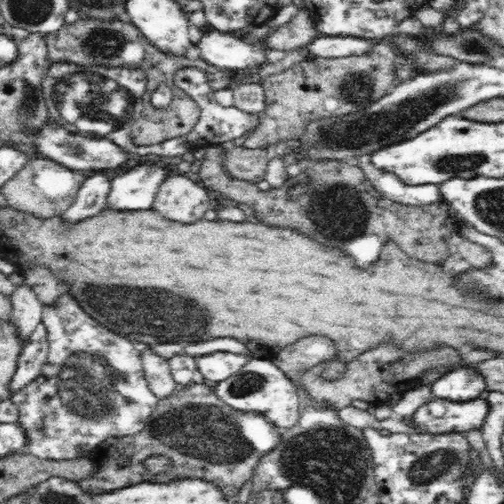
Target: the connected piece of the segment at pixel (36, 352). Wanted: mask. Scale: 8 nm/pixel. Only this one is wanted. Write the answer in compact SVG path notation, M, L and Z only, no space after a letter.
M40 323L23 344L22 352L18 356L16 372L9 384L11 394L28 386L41 373L49 351L46 335L45 326Z

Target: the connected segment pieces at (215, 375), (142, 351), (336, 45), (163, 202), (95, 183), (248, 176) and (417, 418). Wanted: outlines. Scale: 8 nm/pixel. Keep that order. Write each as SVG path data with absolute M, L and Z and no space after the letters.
M217 352L202 355L197 359L197 370L205 378L212 382L222 382L236 374L249 360L247 354L234 354Z
M134 343L141 358L141 365L149 389L159 398L169 397L179 385L173 379L168 359L159 356L149 345Z
M319 36L307 45L313 57L344 58L348 56L362 56L372 52L376 41L360 37Z
M174 172L159 185L153 210L168 220L192 224L210 210L210 200L215 200L215 196L194 183L190 175Z
M109 172L90 174L78 190L74 204L62 214L62 220L74 224L78 220L96 216L100 210L104 211L108 206L107 196L114 175Z
M228 146L223 166L232 178L241 179L255 185L265 180L268 164L267 149L248 149Z
M480 397L466 402L434 398L421 405L409 420L418 431L433 435L468 432L483 429L488 410L490 410L490 403Z

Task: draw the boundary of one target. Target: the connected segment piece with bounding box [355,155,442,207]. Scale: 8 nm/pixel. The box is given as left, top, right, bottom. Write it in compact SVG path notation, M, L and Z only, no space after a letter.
M370 155L360 156L355 164L366 174L366 177L372 182L372 186L384 198L390 198L395 204L402 204L406 207L436 205L442 200L440 185L418 184L410 186L404 184L396 175L376 169L370 158Z

